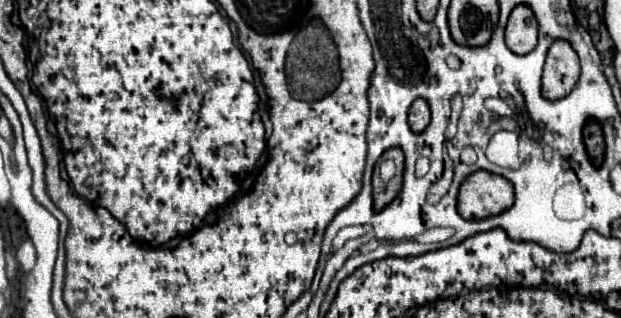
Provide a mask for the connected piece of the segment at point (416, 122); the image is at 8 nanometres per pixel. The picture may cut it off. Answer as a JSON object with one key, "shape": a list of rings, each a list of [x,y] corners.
{"shape":[[[416,100],[412,104],[408,124],[410,124],[410,130],[414,134],[420,134],[430,124],[430,108],[428,108],[428,104],[424,100]]]}

